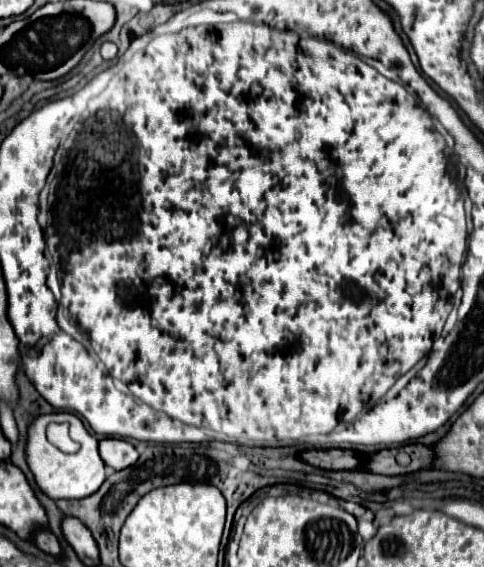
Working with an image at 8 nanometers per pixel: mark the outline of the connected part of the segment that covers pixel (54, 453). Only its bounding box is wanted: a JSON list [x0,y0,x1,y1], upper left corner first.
[26,413,106,499]

